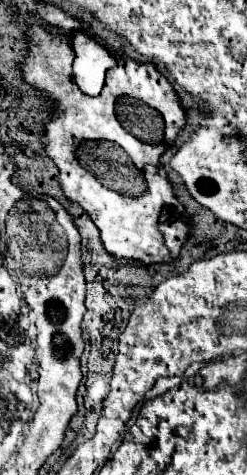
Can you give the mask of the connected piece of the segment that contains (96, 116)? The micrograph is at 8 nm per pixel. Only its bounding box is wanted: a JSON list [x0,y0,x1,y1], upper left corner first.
[22,28,190,264]

